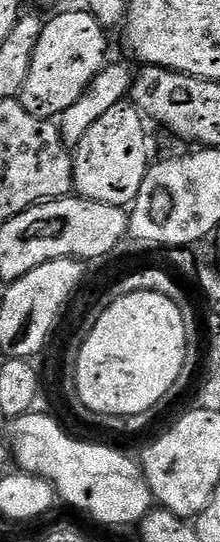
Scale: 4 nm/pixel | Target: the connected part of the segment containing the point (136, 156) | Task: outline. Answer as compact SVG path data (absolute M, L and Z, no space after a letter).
M132 101L106 105L103 116L83 132L83 140L72 151L74 191L99 204L132 207L135 196L139 196L139 184L143 184L143 176L147 176L151 165L145 126L146 119Z

